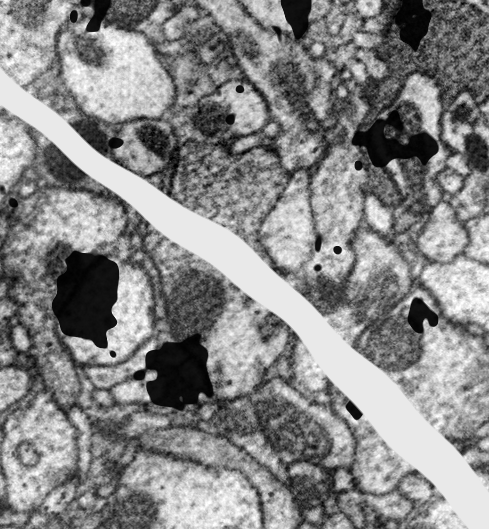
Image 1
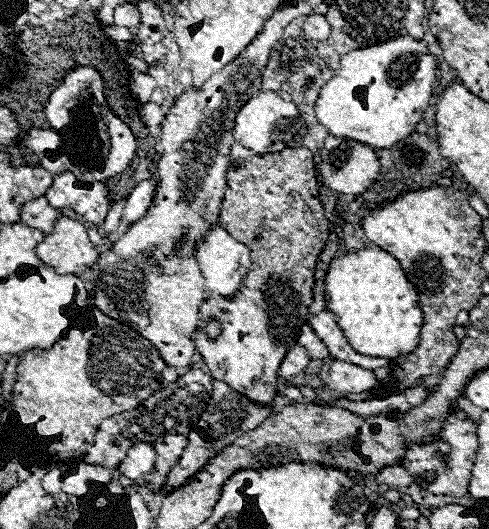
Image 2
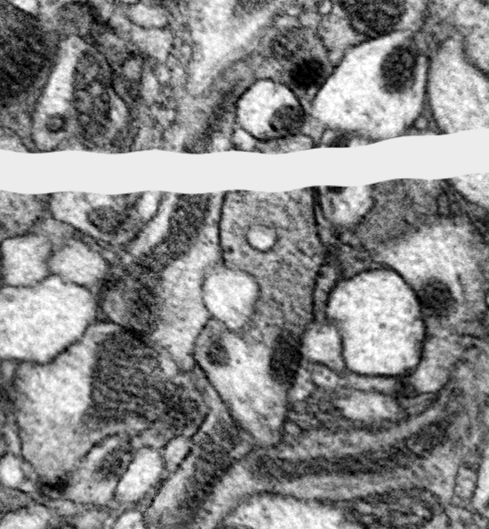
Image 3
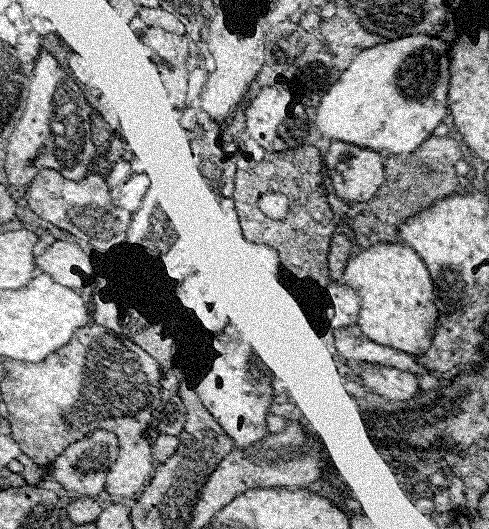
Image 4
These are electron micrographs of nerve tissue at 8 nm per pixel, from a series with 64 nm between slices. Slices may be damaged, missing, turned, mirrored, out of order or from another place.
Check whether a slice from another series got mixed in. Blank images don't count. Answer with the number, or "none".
none

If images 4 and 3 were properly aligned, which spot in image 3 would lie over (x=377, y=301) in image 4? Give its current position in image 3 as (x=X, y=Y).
(x=361, y=329)

